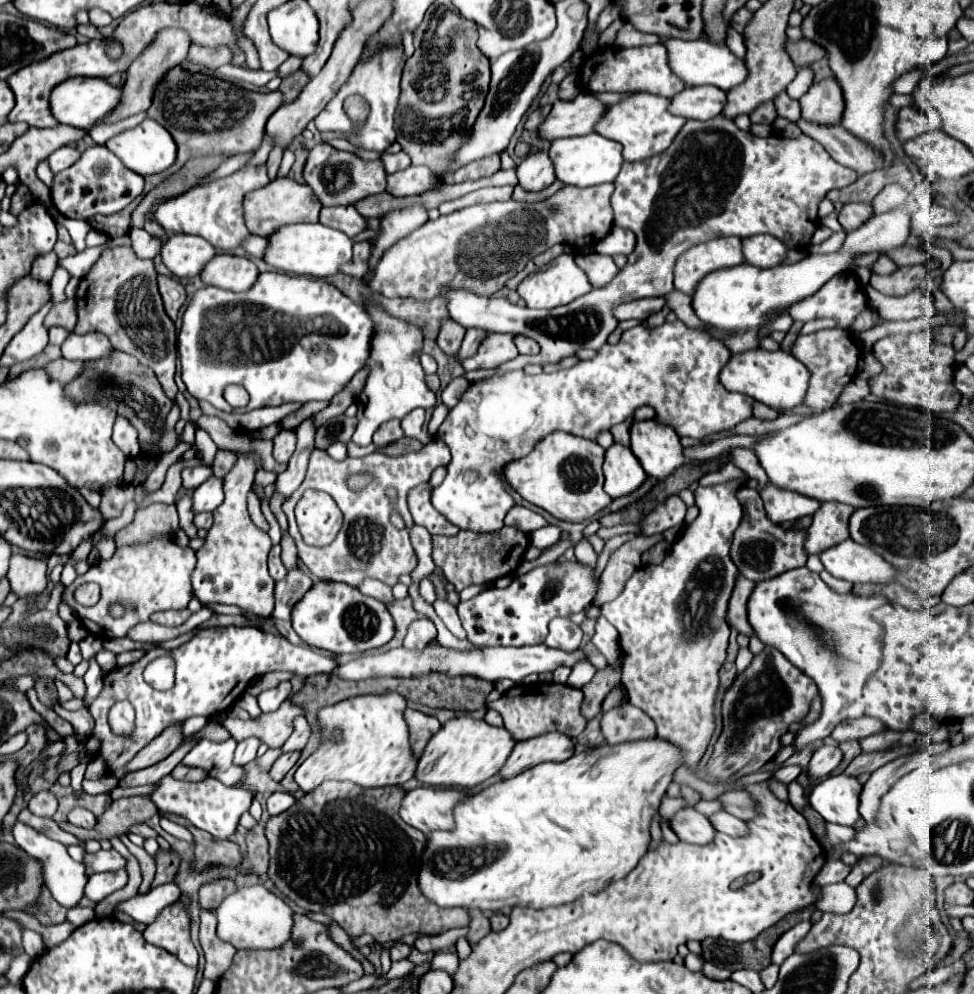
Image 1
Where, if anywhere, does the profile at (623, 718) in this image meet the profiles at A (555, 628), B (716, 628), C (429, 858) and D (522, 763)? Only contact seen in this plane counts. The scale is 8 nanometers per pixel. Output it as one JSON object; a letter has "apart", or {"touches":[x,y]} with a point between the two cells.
{"A":"apart","B":{"touches":[645,713]},"C":{"touches":[630,740]},"D":"apart"}

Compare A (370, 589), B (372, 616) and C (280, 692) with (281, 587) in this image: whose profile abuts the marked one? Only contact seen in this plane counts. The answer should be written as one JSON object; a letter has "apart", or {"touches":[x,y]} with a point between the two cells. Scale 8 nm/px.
{"A":"apart","B":{"touches":[296,602]},"C":"apart"}

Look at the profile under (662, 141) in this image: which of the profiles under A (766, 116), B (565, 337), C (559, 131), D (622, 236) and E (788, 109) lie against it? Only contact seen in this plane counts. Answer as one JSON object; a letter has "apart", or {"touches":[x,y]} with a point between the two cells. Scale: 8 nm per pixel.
{"A":"apart","B":{"touches":[659,152]},"C":{"touches":[599,118]},"D":"apart","E":"apart"}

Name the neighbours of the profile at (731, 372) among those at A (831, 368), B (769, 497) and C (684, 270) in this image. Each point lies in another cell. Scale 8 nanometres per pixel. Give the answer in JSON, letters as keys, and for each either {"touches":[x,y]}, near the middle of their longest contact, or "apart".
{"A":{"touches":[807,384]},"B":"apart","C":"apart"}

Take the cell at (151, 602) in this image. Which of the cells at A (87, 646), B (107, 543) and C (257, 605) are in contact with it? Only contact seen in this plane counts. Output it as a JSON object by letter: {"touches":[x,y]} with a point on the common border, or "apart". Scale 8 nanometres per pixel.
{"A":{"touches":[98,635]},"B":{"touches":[111,556]},"C":{"touches":[190,575]}}

